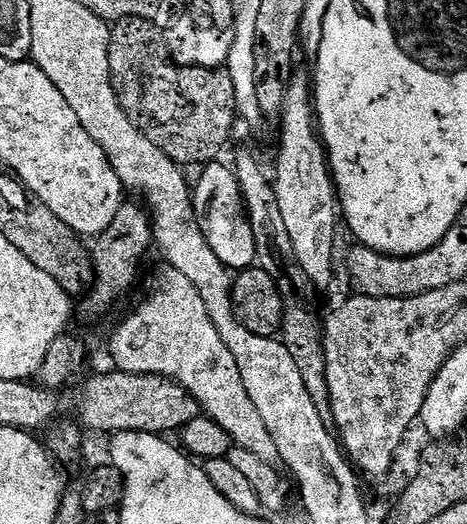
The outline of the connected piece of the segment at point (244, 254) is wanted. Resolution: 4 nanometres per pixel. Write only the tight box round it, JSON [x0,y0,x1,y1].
[192,163,256,270]

